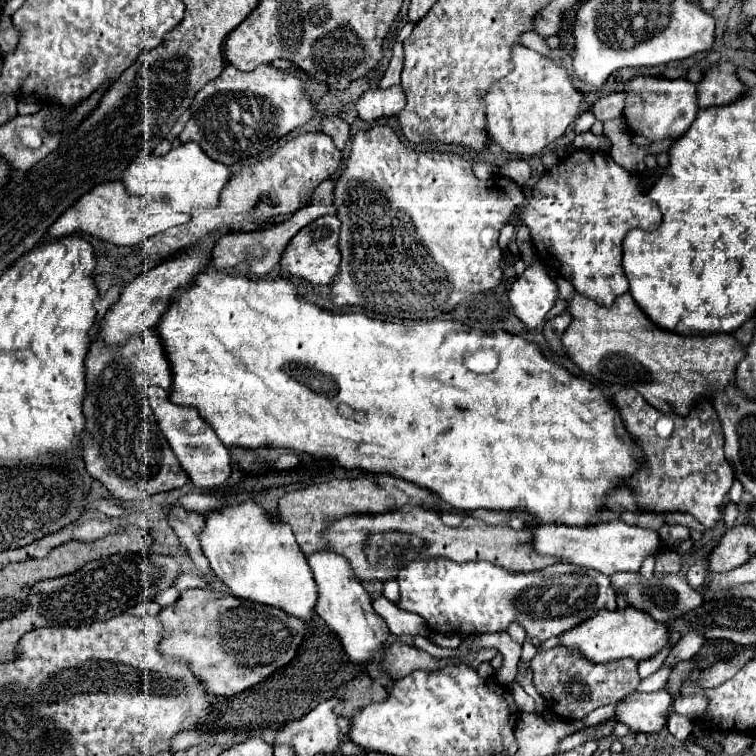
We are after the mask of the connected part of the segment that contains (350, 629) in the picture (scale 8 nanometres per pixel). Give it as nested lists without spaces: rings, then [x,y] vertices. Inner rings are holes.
[[[324,551],[324,553],[314,553],[306,557],[316,587],[318,587],[318,601],[316,601],[316,613],[326,621],[326,625],[330,629],[334,629],[334,633],[338,633],[342,647],[346,649],[348,657],[354,663],[366,663],[372,659],[372,655],[376,651],[380,651],[388,639],[388,629],[386,623],[382,621],[382,617],[378,617],[378,613],[374,613],[372,609],[372,599],[368,595],[368,591],[364,589],[362,581],[358,581],[354,577],[354,571],[350,567],[350,563],[346,561],[346,557],[338,557],[338,553],[332,551]]]

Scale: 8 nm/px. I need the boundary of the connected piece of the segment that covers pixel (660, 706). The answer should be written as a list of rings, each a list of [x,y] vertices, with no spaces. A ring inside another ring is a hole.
[[[666,689],[654,691],[654,693],[638,693],[634,691],[630,697],[624,697],[616,707],[616,717],[626,723],[632,731],[642,733],[660,733],[668,723],[668,713],[672,707],[672,695]]]

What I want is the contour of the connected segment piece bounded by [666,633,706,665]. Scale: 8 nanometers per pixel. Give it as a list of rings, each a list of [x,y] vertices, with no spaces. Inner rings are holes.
[[[686,633],[686,635],[682,635],[680,641],[674,645],[674,649],[668,653],[666,665],[676,665],[676,663],[680,663],[684,659],[694,657],[700,651],[704,641],[706,639],[702,635],[698,635],[698,633]]]

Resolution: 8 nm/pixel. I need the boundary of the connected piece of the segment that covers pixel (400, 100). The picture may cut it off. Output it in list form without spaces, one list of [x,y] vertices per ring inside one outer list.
[[[390,87],[390,89],[375,88],[372,91],[366,91],[358,103],[358,115],[362,121],[372,123],[382,117],[396,117],[406,105],[406,95],[402,93],[402,87]]]

